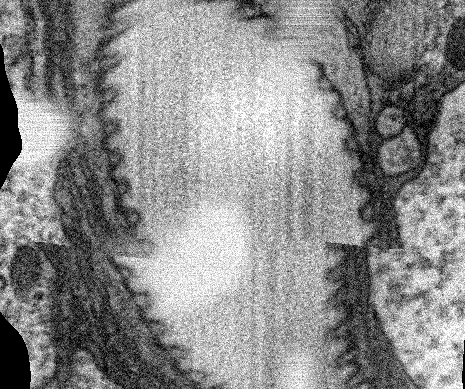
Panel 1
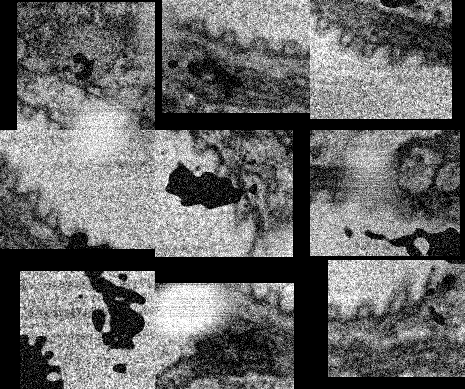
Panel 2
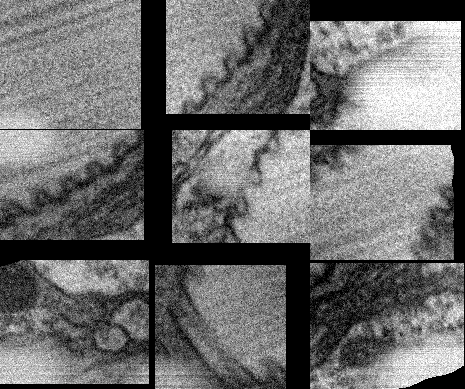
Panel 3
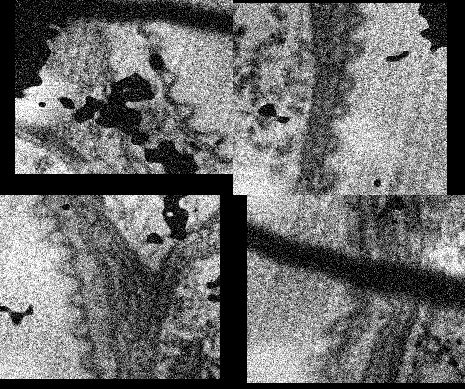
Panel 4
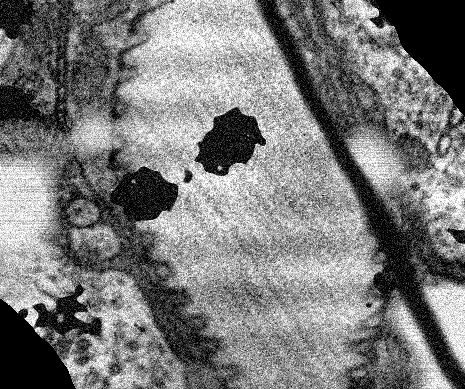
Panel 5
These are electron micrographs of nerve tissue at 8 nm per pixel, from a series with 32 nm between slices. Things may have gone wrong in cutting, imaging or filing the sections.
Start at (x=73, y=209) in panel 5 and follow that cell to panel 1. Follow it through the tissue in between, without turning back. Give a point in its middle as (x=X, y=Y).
(x=392, y=119)

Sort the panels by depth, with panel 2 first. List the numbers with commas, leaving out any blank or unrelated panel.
2, 4, 3, 1, 5

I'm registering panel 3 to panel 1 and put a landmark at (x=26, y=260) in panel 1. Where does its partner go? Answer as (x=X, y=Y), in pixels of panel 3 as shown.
(x=353, y=354)

